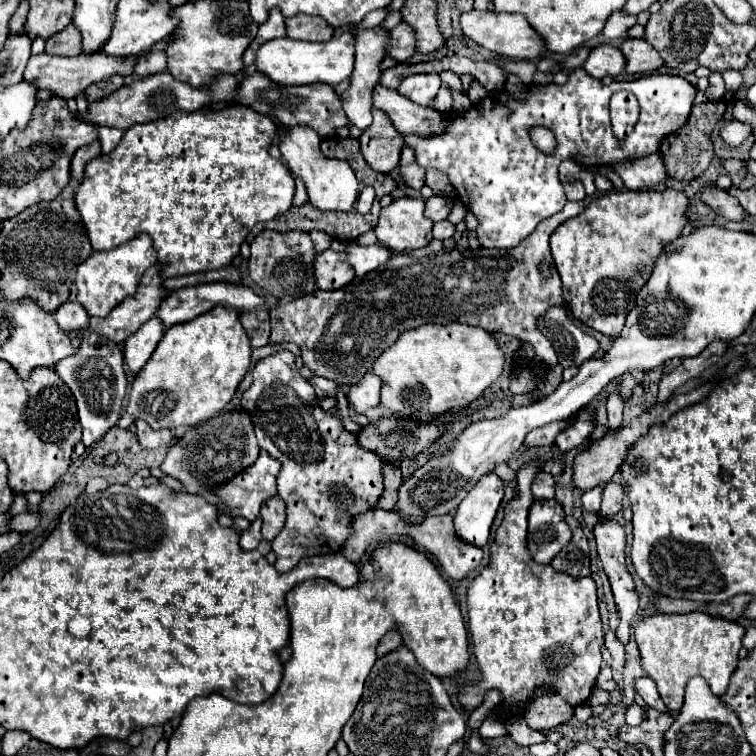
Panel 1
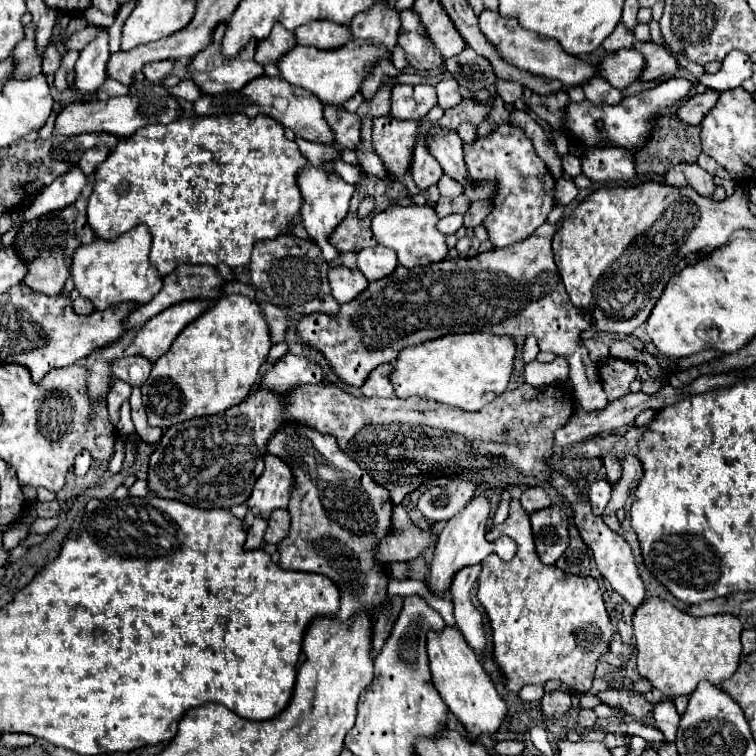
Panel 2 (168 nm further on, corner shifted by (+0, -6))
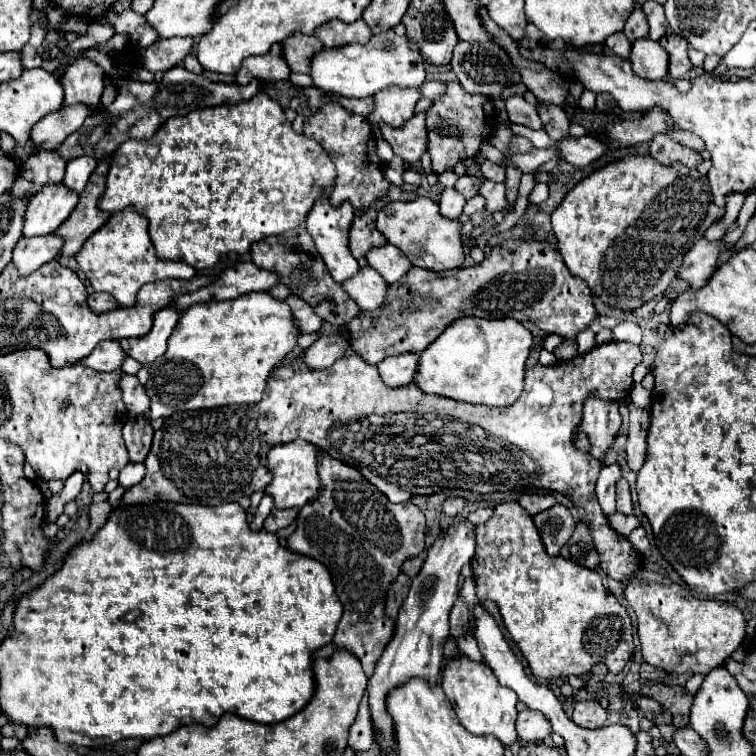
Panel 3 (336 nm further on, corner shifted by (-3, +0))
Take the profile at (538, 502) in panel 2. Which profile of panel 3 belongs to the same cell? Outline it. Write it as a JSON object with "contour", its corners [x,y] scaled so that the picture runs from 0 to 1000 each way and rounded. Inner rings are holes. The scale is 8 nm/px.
{"contour":[[[690,653],[685,664],[702,683],[708,683],[708,680],[729,672],[737,661],[729,653]]]}

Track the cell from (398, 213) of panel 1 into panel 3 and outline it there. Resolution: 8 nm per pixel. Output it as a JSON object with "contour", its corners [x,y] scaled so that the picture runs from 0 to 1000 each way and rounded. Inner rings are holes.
{"contour":[[[549,262],[544,267],[515,267],[501,278],[496,296],[504,310],[509,310],[512,320],[522,323],[546,352],[583,360],[610,352],[615,344],[610,323],[610,294],[586,288],[581,283],[578,267],[570,262]]]}

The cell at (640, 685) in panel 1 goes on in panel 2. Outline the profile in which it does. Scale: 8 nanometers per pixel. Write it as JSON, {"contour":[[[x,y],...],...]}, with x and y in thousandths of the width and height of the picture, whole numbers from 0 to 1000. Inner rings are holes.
{"contour":[[[886,926],[870,929],[862,944],[865,944],[865,952],[868,952],[868,963],[878,971],[878,979],[892,981],[894,968],[897,968],[897,958],[899,958],[899,944],[894,942],[892,929],[886,929]]]}

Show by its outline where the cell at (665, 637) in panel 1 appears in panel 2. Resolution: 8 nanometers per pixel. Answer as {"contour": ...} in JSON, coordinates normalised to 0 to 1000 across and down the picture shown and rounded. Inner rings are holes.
{"contour":[[[857,791],[839,807],[836,831],[844,889],[849,897],[857,897],[884,926],[913,918],[921,913],[926,899],[939,899],[950,907],[976,884],[976,870],[981,862],[981,823],[968,812],[921,817],[905,807],[897,807],[884,794]]]}

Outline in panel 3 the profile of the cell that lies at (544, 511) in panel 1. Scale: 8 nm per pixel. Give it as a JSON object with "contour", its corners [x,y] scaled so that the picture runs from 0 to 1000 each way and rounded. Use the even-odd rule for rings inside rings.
{"contour":[[[734,667],[729,675],[708,680],[705,690],[716,706],[716,714],[726,735],[737,735],[761,701],[761,688],[753,672],[745,667]]]}

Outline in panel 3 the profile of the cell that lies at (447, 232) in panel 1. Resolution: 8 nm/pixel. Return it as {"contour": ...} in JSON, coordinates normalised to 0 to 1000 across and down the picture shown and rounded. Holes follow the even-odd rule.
{"contour":[[[589,249],[586,257],[583,257],[583,265],[581,265],[581,275],[583,275],[583,283],[594,291],[604,291],[610,283],[612,283],[612,272],[615,272],[615,262],[597,251],[597,249]]]}

